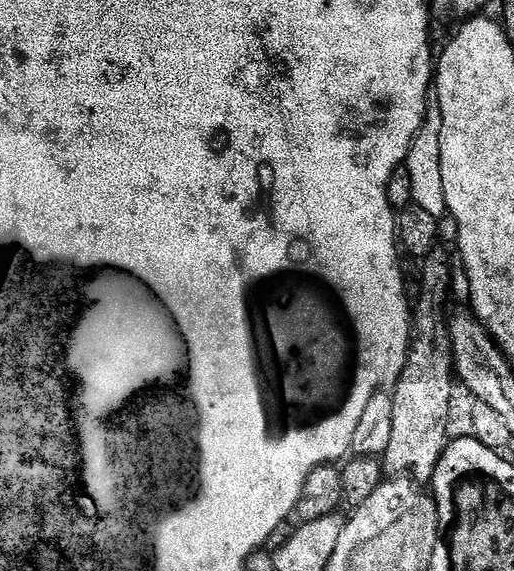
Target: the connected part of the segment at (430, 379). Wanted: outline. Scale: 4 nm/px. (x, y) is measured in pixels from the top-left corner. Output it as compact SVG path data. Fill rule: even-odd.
M437 247L428 257L422 258L421 265L423 278L419 281L419 302L413 305L411 350L407 352L403 373L393 386L393 439L389 439L389 447L381 459L388 474L427 483L447 449L451 396L455 393L455 385L457 389L457 381L453 376L455 359L451 347L449 313L443 310L443 304L452 296L451 258L443 247Z

